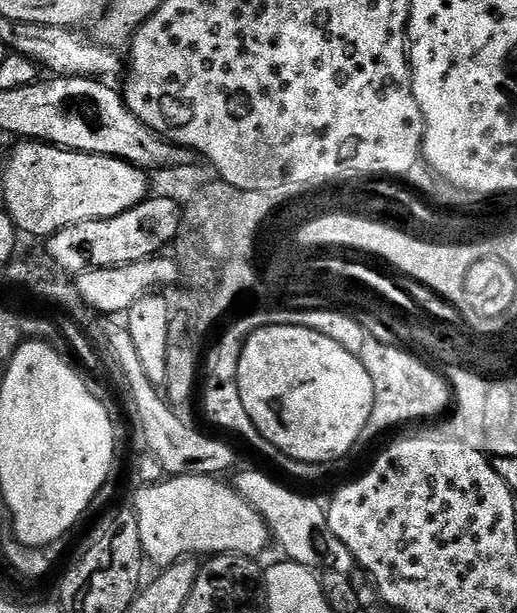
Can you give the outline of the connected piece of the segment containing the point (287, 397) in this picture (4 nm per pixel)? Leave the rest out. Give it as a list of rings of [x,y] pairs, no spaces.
[[[273,323],[269,327],[259,328],[255,334],[240,344],[237,356],[237,384],[239,385],[239,397],[243,397],[243,409],[247,409],[247,417],[251,417],[255,429],[259,429],[261,436],[267,441],[271,441],[271,445],[275,445],[275,449],[279,449],[284,455],[295,461],[333,465],[336,464],[336,459],[343,458],[356,443],[362,442],[361,434],[363,429],[367,429],[367,421],[371,417],[371,409],[375,405],[375,385],[371,381],[367,369],[363,369],[363,365],[358,361],[356,355],[351,354],[348,346],[342,343],[340,338],[333,336],[332,339],[331,336],[325,334],[324,330],[303,329],[299,325],[290,323]]]

